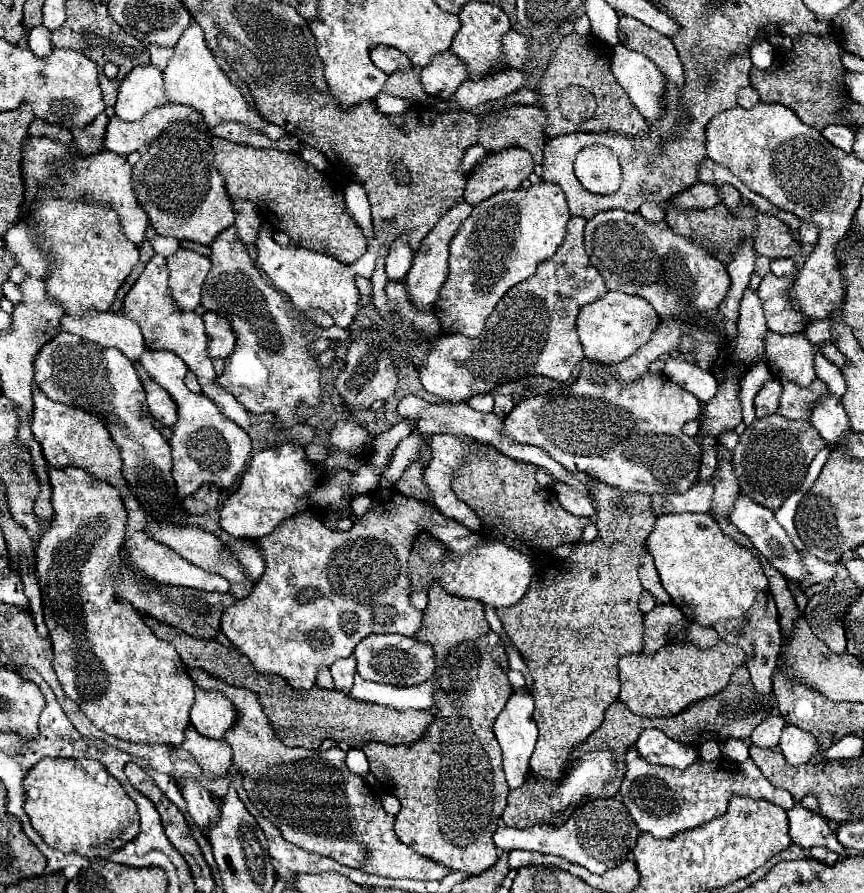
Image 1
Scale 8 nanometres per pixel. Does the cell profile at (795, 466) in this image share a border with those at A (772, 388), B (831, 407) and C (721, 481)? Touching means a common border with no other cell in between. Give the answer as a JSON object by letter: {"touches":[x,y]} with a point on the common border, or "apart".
{"A":{"touches":[767,416]},"B":{"touches":[817,431]},"C":{"touches":[736,476]}}

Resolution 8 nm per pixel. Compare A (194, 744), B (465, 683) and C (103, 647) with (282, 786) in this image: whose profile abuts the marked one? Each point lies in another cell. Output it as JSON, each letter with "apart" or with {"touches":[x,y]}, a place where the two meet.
{"A":{"touches":[231,751]},"B":{"touches":[415,850]},"C":{"touches":[191,677]}}

